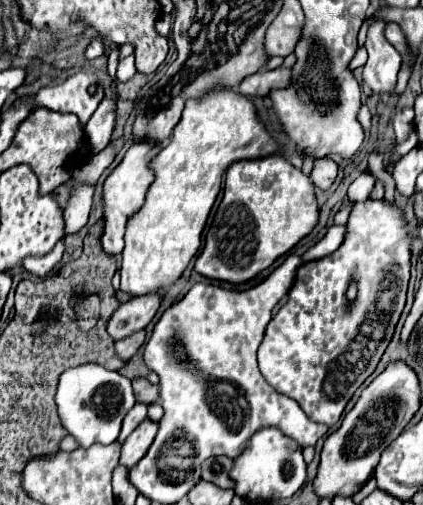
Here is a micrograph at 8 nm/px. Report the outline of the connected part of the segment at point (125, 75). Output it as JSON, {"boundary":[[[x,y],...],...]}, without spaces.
{"boundary":[[[125,57],[125,59],[119,59],[119,65],[117,65],[117,75],[115,79],[117,81],[129,81],[133,75],[135,75],[135,59],[133,57]]]}

